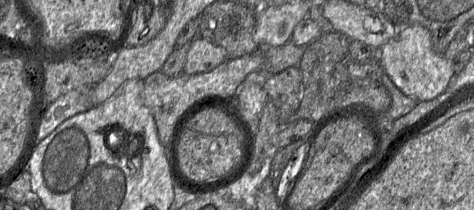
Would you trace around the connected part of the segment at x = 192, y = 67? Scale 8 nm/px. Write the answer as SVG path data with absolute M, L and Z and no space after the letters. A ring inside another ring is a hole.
M197 37L192 41L187 53L183 73L192 75L209 72L226 60L228 54L222 47Z

